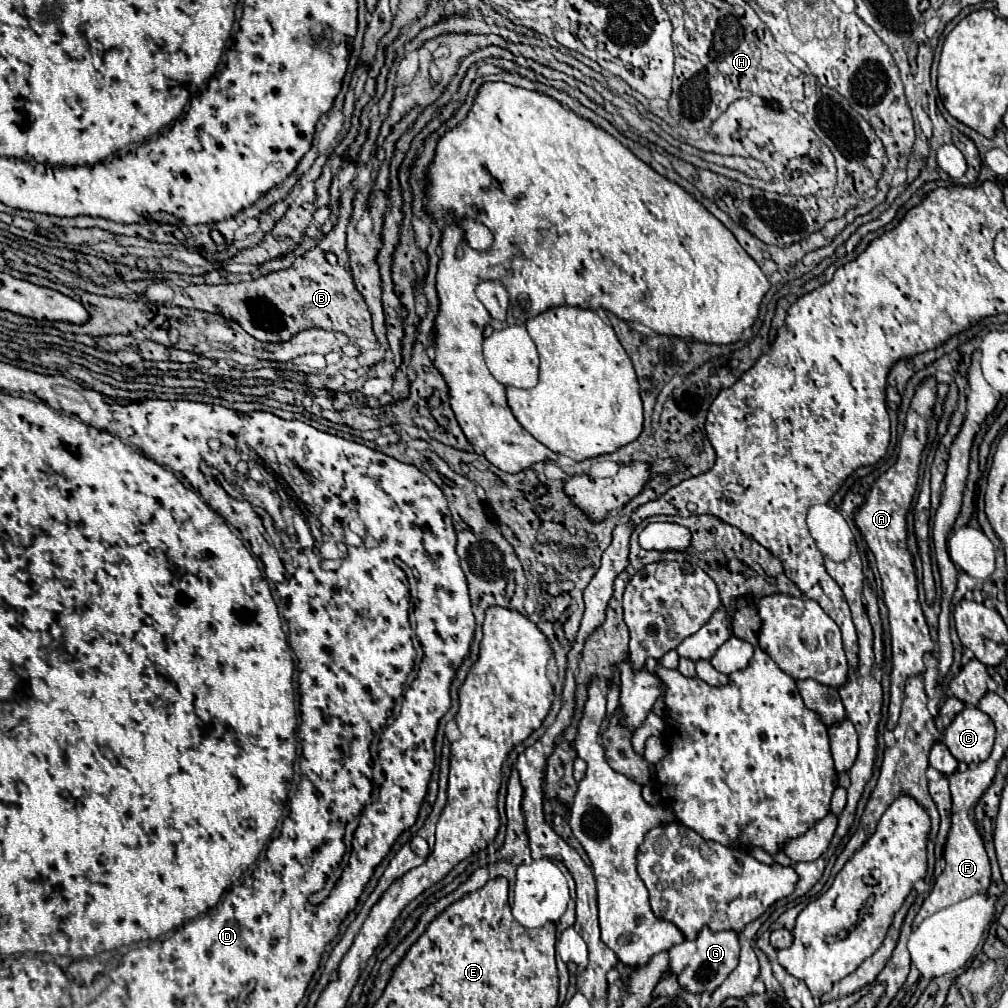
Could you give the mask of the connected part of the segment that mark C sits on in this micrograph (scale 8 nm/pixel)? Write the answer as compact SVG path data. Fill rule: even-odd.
M964 708L944 732L946 746L958 762L980 764L994 746L994 722L978 708Z

